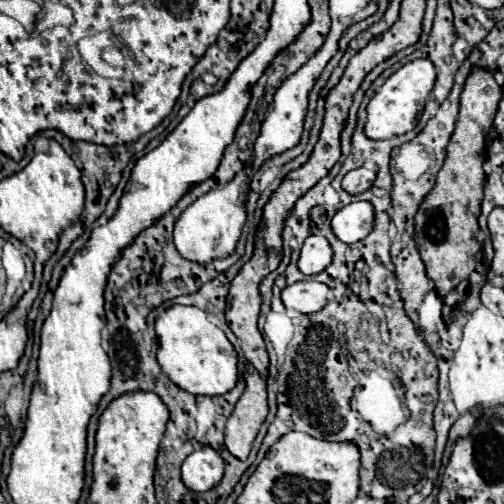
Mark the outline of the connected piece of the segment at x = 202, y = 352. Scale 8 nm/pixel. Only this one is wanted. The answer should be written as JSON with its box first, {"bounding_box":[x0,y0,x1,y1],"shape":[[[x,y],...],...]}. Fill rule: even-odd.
{"bounding_box":[156,304,238,396],"shape":[[[174,304],[156,318],[158,364],[162,372],[190,394],[216,396],[234,388],[238,378],[236,350],[226,334],[208,320],[208,314],[196,306]]]}

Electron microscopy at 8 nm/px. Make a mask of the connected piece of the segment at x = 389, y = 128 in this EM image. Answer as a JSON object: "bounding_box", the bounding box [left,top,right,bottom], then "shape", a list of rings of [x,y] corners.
{"bounding_box":[364,58,436,140],"shape":[[[426,58],[406,62],[402,68],[398,68],[368,102],[366,106],[368,120],[364,124],[364,134],[372,140],[386,140],[412,130],[418,122],[420,112],[424,110],[426,98],[434,88],[434,80],[436,80],[436,68]]]}

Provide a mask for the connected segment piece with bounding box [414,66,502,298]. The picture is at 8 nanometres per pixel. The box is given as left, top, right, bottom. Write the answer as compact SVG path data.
M474 66L470 76L466 78L460 96L460 114L456 120L454 134L448 142L446 160L436 174L434 188L426 194L418 208L418 214L414 216L416 246L424 260L428 278L434 280L436 292L442 298L464 278L468 278L470 272L476 268L474 256L480 250L478 216L486 180L482 164L486 160L486 136L492 128L500 98L502 88L494 80L494 74L490 70Z

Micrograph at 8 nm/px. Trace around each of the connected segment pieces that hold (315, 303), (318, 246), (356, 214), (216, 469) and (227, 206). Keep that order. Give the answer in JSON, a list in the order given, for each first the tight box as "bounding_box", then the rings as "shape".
[{"bounding_box":[280,280,328,314],"shape":[[[302,280],[286,286],[280,298],[288,310],[296,310],[300,314],[312,314],[324,308],[328,300],[328,286],[316,280]]]},{"bounding_box":[298,236,332,276],"shape":[[[308,236],[300,258],[298,258],[298,270],[306,276],[320,274],[328,264],[332,262],[332,248],[324,236]]]},{"bounding_box":[332,202,374,244],"shape":[[[352,202],[338,210],[332,218],[332,232],[338,240],[346,244],[354,244],[362,240],[374,222],[374,210],[370,202]]]},{"bounding_box":[182,446,224,492],"shape":[[[198,446],[182,464],[182,482],[194,492],[206,492],[220,482],[224,460],[210,446]]]},{"bounding_box":[174,172,248,262],"shape":[[[238,172],[222,188],[214,188],[192,202],[176,220],[174,244],[182,258],[192,262],[210,262],[214,258],[228,256],[240,238],[242,226],[246,222],[246,194],[248,194],[248,174]]]}]

